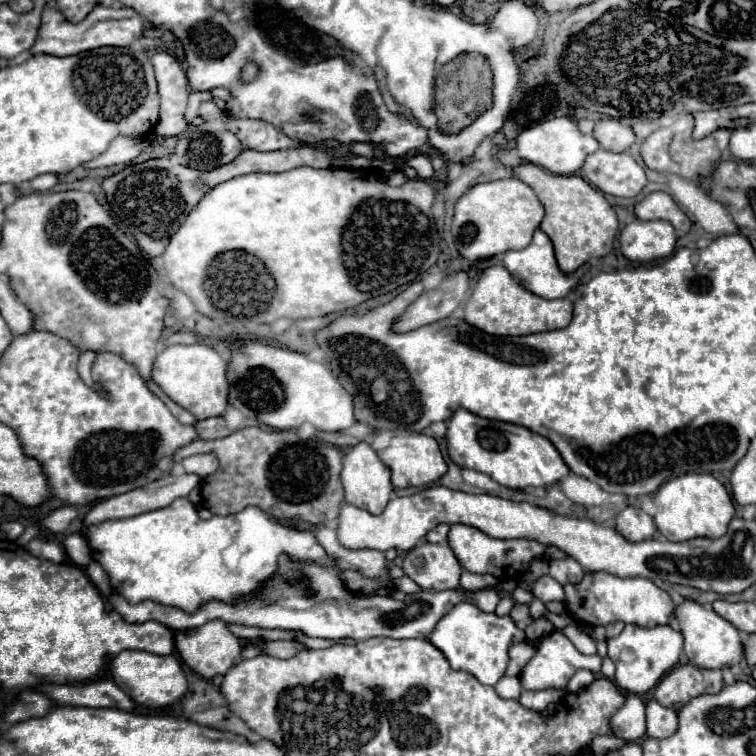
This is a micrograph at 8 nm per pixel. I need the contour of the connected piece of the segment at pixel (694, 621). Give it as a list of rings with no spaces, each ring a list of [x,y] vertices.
[[[687,600],[683,606],[677,606],[675,618],[679,620],[681,634],[685,638],[685,654],[691,664],[699,668],[727,668],[741,664],[745,658],[745,648],[741,648],[739,632],[733,624],[721,618],[715,610],[705,608],[693,600]]]

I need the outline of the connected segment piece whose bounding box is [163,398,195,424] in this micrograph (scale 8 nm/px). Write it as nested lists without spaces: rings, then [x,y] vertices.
[[[163,398],[163,402],[167,404],[167,408],[173,412],[173,416],[177,416],[177,420],[181,422],[181,424],[193,424],[195,422],[195,416],[191,414],[191,412],[187,412],[187,410],[183,410],[183,408],[179,408],[175,402],[171,402],[169,398]]]

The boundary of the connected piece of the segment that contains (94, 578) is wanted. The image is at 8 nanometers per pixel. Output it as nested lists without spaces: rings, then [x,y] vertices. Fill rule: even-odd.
[[[95,560],[87,564],[87,574],[89,574],[91,582],[97,586],[97,590],[99,590],[103,596],[109,596],[109,594],[113,592],[113,588],[111,588],[111,584],[109,584],[109,578],[107,578],[105,570],[103,570]]]

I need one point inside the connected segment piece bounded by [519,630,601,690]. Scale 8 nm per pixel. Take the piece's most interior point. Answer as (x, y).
(557, 659)

